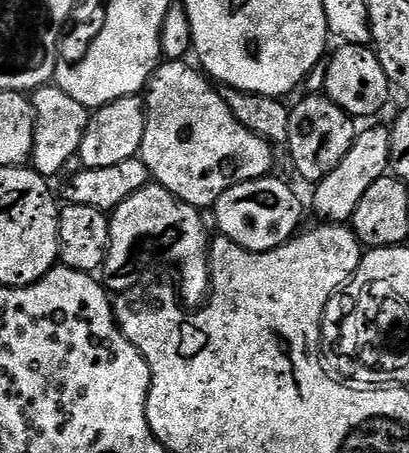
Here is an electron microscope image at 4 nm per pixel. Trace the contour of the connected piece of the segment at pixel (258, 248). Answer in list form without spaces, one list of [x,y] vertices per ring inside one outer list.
[[[274,175],[262,176],[259,180],[241,182],[225,190],[213,205],[218,231],[251,252],[268,252],[296,235],[301,228],[299,219],[303,216],[303,208],[294,190],[285,181],[275,179]]]

